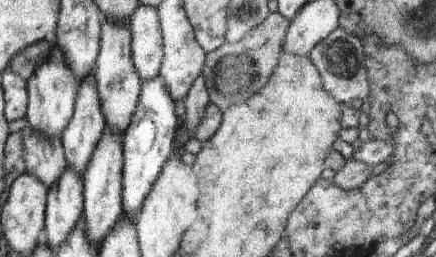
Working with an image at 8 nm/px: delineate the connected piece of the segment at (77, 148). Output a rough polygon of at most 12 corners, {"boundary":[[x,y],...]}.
{"boundary":[[96,78],[79,85],[76,113],[60,137],[81,176],[105,129]]}

